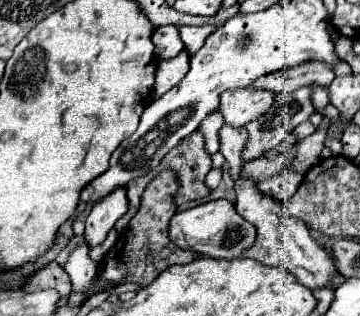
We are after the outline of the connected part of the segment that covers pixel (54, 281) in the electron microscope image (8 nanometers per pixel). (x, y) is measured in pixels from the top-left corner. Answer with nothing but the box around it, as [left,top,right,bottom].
[20,263,72,297]

